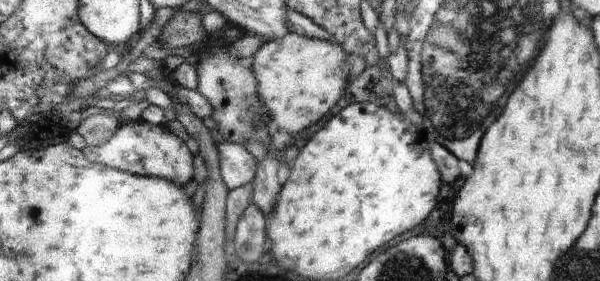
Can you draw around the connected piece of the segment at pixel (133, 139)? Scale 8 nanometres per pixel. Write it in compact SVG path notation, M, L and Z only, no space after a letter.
M139 118L120 125L118 132L99 147L86 146L86 156L97 163L102 163L118 170L140 176L160 177L183 185L192 174L192 154L182 139L166 125L154 125Z

